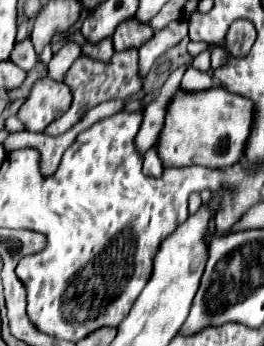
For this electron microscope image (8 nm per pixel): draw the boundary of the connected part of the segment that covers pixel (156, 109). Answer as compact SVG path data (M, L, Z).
M183 65L179 69L175 69L175 71L171 71L169 79L165 81L161 91L157 93L157 99L151 105L147 105L143 125L141 125L139 133L137 133L137 151L139 153L145 153L147 149L151 149L157 143L159 133L163 129L163 123L165 123L165 111L167 111L169 103L173 101L175 93L179 91L181 75L185 73L186 69L187 65Z

